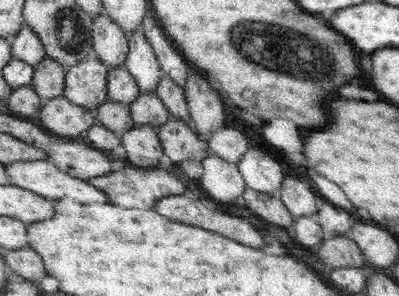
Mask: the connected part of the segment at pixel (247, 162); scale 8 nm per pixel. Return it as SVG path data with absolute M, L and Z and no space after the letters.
M250 146L237 162L245 185L263 194L277 194L284 180L284 169L270 154Z

